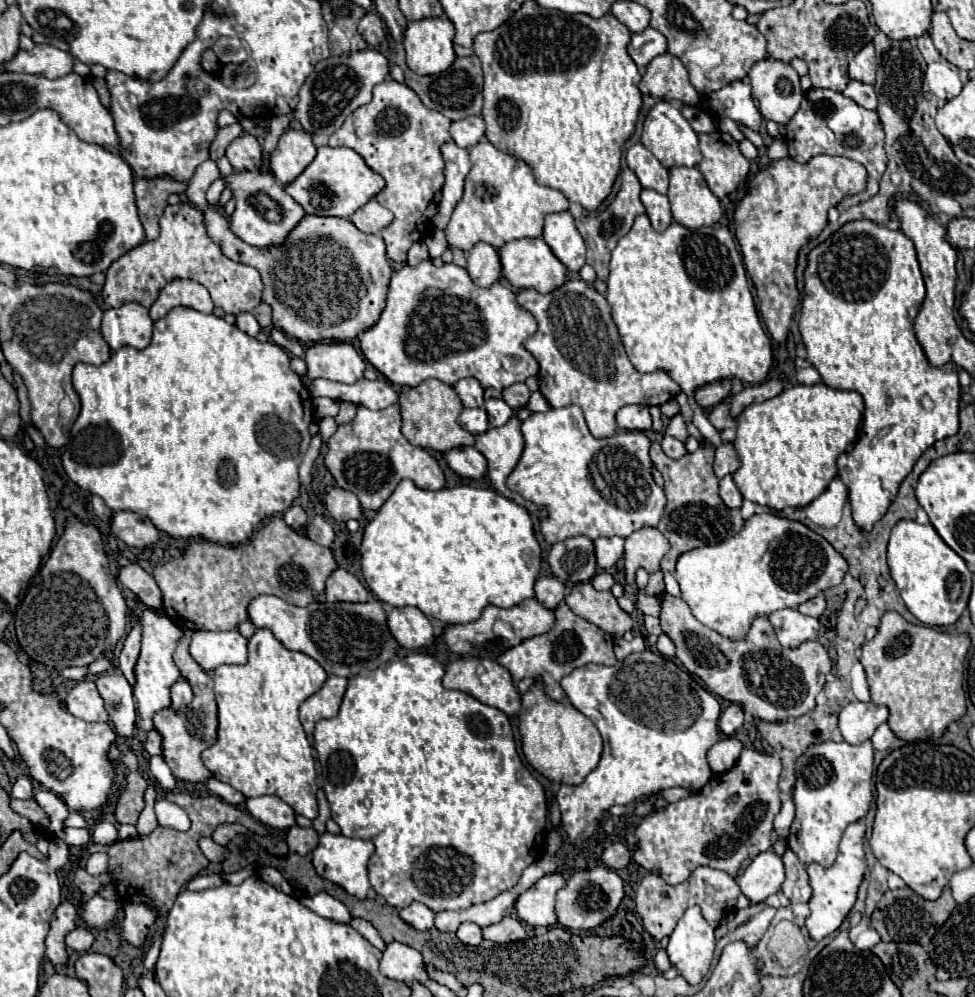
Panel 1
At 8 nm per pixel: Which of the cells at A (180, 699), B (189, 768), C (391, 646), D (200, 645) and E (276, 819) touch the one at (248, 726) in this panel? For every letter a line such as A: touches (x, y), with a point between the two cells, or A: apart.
A: apart
B: touches (216, 727)
C: touches (295, 650)
D: touches (235, 663)
E: touches (275, 796)

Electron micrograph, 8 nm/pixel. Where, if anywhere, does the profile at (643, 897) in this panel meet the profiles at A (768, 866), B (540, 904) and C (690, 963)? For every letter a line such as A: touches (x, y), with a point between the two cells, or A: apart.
A: touches (738, 885)
B: apart
C: touches (701, 912)

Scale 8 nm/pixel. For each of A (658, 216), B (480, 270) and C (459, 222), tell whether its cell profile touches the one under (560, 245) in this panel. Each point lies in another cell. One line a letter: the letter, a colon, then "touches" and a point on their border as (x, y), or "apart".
A: apart
B: apart
C: touches (546, 216)

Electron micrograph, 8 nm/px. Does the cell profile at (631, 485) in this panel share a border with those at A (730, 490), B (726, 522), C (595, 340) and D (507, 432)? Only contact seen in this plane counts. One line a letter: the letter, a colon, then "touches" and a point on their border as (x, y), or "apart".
A: apart
B: touches (664, 506)
C: touches (585, 420)
D: touches (516, 464)

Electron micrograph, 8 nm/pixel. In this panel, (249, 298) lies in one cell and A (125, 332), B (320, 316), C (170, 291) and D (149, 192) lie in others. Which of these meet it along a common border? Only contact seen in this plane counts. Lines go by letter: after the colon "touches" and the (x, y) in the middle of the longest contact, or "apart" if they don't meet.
A: touches (127, 302)
B: touches (220, 248)
C: touches (185, 278)
D: touches (158, 225)

